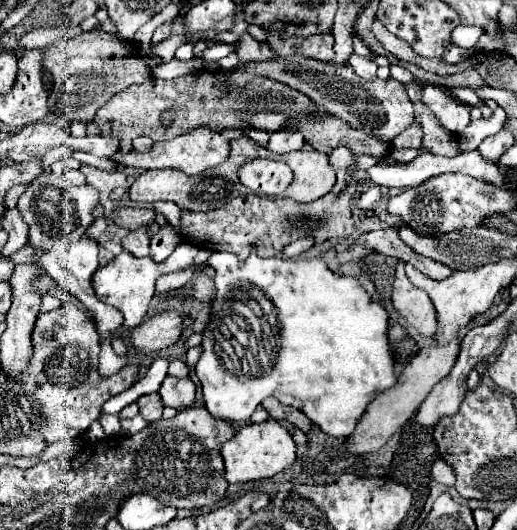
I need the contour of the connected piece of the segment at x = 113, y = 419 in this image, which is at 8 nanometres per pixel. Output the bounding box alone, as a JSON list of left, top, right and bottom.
[101,415,119,435]

